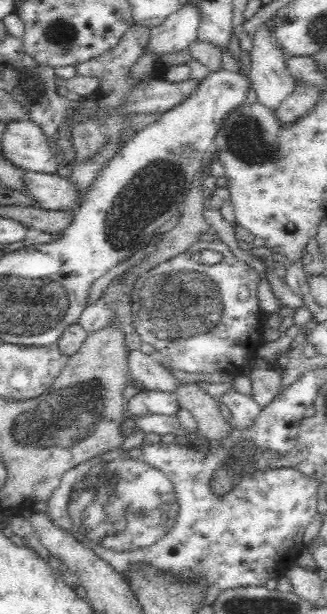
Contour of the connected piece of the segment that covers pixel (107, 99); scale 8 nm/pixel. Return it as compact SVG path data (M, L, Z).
M133 23L132 27L128 28L128 31L120 38L118 45L113 47L106 54L100 54L98 58L91 59L90 62L79 63L75 67L78 75L89 75L90 77L99 77L101 84L98 89L94 91L94 97L102 106L118 106L122 103L122 95L126 89L130 89L130 85L146 79L133 79L128 76L129 70L133 65L138 62L142 51L146 49L146 43L148 43L148 37L150 37L149 28L146 26Z

